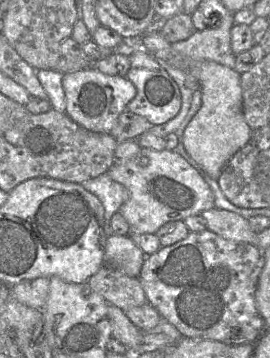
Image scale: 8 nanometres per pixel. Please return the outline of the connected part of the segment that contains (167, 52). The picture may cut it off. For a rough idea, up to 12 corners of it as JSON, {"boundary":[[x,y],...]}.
{"boundary":[[160,32],[141,48],[199,82],[189,156],[218,180],[251,137],[241,75],[178,54]]}

